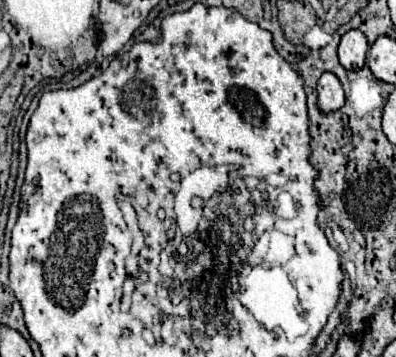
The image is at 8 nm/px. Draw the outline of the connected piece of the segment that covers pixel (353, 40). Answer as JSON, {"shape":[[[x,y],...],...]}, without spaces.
{"shape":[[[350,30],[342,36],[338,46],[338,58],[346,70],[360,70],[366,64],[366,52],[368,40],[360,30]]]}

